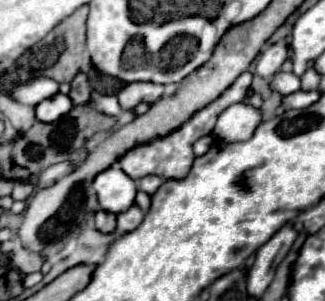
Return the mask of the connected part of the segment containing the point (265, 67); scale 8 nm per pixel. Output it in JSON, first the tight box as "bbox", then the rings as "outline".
{"bbox":[256,42,288,78],"outline":[[[284,42],[272,44],[270,48],[266,48],[266,50],[260,54],[258,64],[256,64],[256,72],[258,72],[262,78],[272,78],[272,76],[278,72],[278,68],[282,66],[282,62],[288,58],[286,52],[288,52],[288,48],[286,48]]]}

